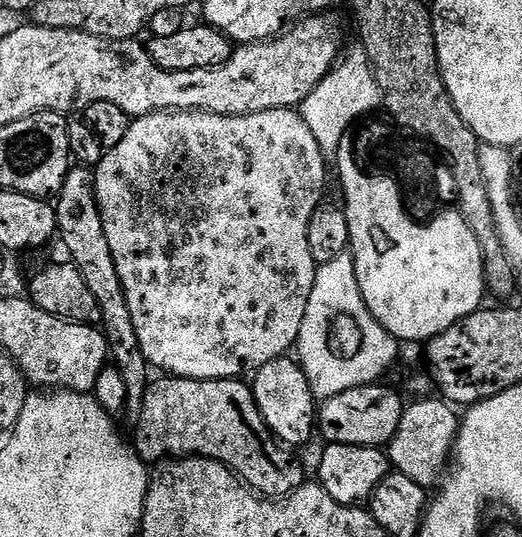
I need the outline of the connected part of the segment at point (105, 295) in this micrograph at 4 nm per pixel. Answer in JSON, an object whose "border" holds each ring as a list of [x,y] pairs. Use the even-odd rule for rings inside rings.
{"border":[[[75,166],[68,171],[63,189],[57,193],[55,217],[59,220],[58,239],[60,241],[63,239],[68,254],[72,256],[68,257],[85,278],[89,290],[93,290],[99,302],[99,309],[103,312],[101,324],[106,332],[109,354],[113,359],[114,367],[118,368],[119,373],[125,378],[127,395],[125,417],[127,416],[128,429],[134,430],[141,426],[141,412],[145,410],[145,394],[149,387],[149,379],[147,380],[149,365],[143,357],[142,350],[139,349],[137,334],[133,330],[133,318],[129,314],[121,278],[117,274],[117,266],[105,236],[99,202],[95,197],[95,178],[90,167]]]}

